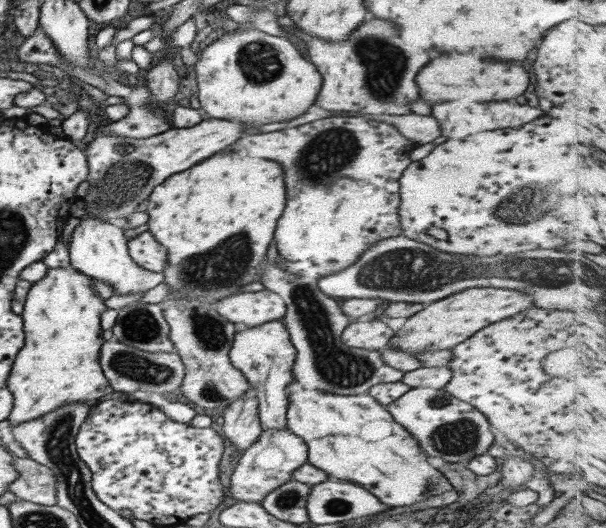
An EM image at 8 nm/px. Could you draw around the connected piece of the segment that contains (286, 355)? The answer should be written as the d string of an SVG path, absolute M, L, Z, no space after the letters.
M283 318L253 328L240 328L235 333L228 355L231 364L245 375L251 386L255 386L259 399L257 406L261 427L271 431L288 429L287 408L289 408L289 396L291 396L288 384L296 381L292 374L292 366L296 361L296 348L291 342Z

